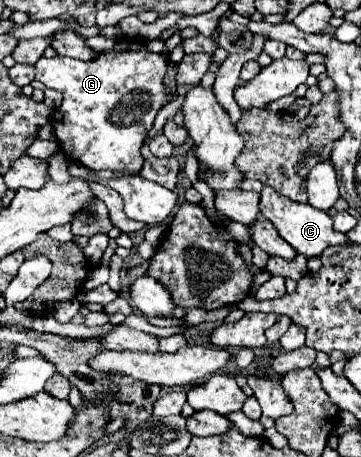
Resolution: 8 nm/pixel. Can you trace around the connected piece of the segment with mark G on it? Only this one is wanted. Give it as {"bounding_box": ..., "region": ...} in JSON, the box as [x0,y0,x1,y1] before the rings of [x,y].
{"bounding_box":[36,39,170,177],"region":[[[122,39],[118,47],[100,53],[92,61],[76,61],[72,57],[42,57],[36,61],[36,79],[46,87],[56,89],[64,95],[62,105],[54,111],[52,127],[58,137],[60,149],[66,153],[70,161],[76,161],[88,169],[110,169],[122,177],[132,177],[140,173],[144,165],[144,157],[140,155],[140,147],[152,129],[156,113],[170,101],[170,93],[164,85],[164,77],[168,71],[170,55],[168,53],[152,53],[144,43],[136,39]]]}

